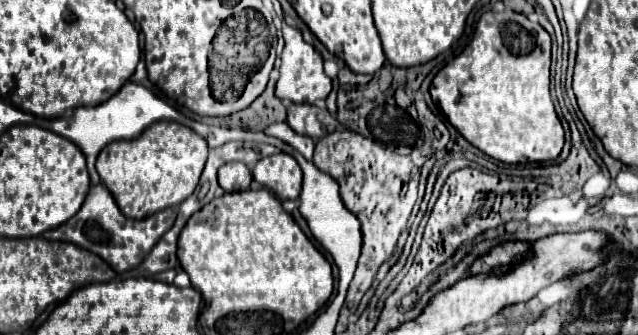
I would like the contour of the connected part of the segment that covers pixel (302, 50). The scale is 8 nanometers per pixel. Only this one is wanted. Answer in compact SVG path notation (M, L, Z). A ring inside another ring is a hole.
M283 23L283 39L285 47L281 53L281 69L279 69L281 75L275 87L275 95L291 103L315 103L317 99L325 99L331 93L331 79L323 71L321 55L303 41L297 29L289 27L287 23Z

